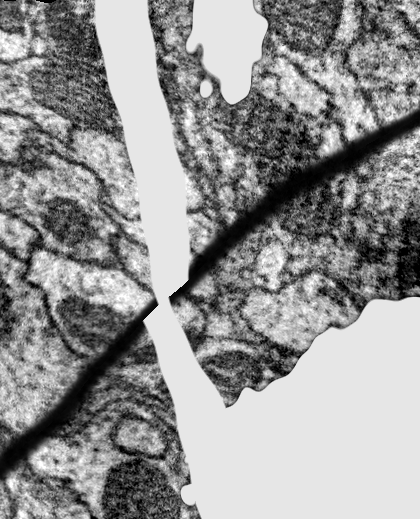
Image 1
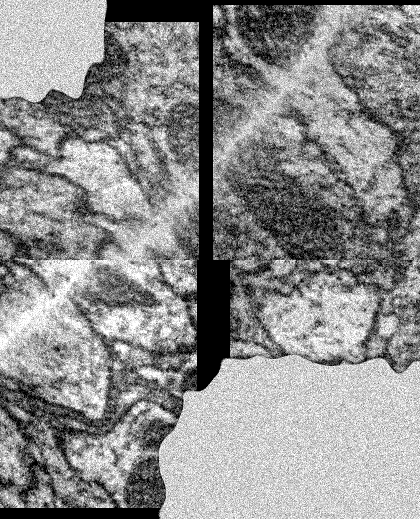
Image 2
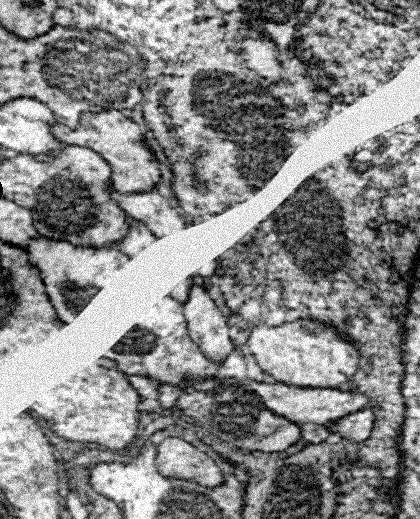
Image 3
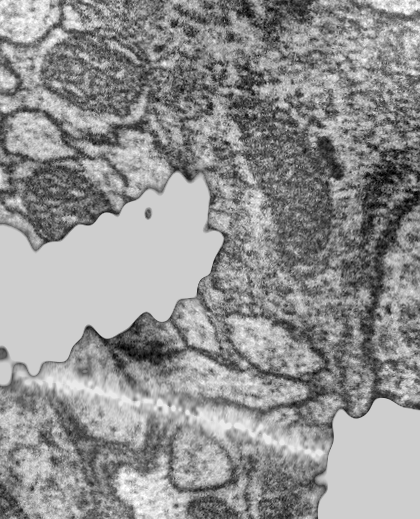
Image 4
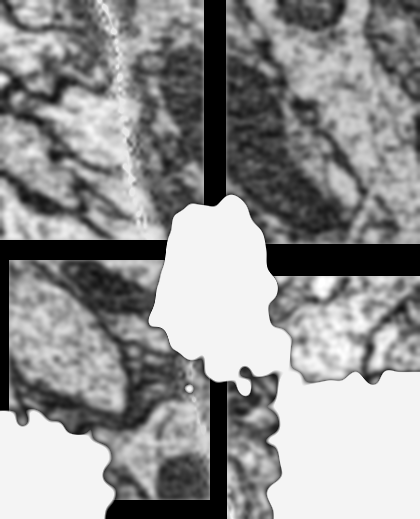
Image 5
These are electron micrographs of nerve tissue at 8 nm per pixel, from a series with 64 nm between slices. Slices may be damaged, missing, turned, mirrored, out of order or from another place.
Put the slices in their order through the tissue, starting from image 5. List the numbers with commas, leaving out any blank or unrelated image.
5, 2, 1, 3, 4

